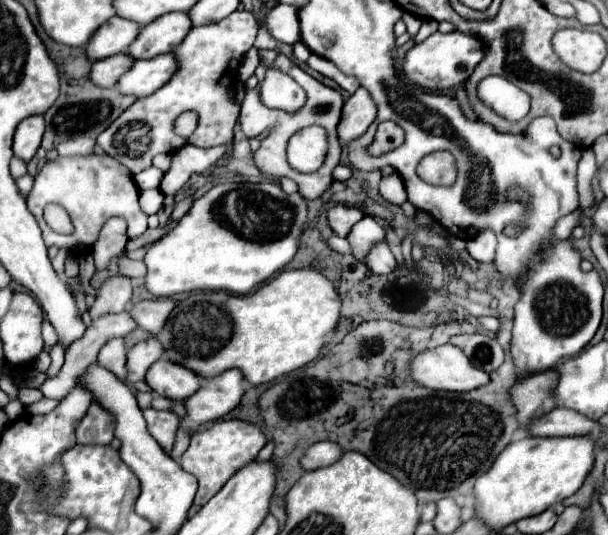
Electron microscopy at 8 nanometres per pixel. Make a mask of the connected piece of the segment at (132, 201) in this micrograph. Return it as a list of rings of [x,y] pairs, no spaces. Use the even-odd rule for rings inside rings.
[[[58,156],[56,162],[46,162],[44,168],[34,176],[32,192],[28,196],[28,210],[36,216],[46,246],[56,244],[58,248],[82,248],[80,252],[86,252],[84,248],[90,248],[94,240],[98,238],[100,228],[104,222],[112,216],[122,216],[128,222],[128,236],[140,236],[148,228],[148,216],[138,206],[138,188],[130,176],[130,172],[112,156],[84,156],[84,158],[62,158]],[[56,202],[66,208],[70,214],[70,220],[74,224],[74,234],[64,236],[56,234],[48,228],[48,224],[42,218],[42,210],[46,204]]]

